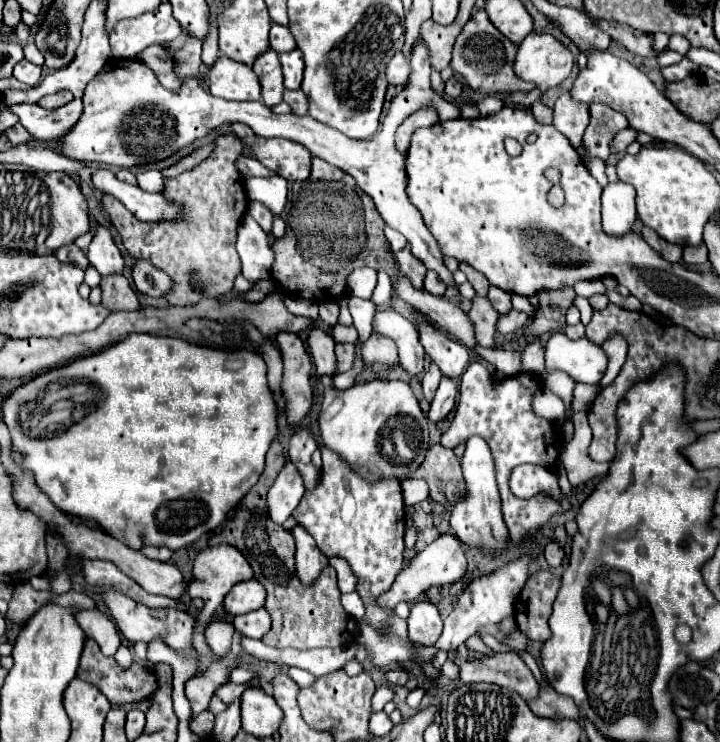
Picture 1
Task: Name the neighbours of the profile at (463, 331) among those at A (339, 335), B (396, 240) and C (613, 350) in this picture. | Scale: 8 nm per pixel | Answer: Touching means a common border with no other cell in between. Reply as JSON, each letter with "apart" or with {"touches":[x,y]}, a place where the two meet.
{"A":"apart","B":"apart","C":"apart"}

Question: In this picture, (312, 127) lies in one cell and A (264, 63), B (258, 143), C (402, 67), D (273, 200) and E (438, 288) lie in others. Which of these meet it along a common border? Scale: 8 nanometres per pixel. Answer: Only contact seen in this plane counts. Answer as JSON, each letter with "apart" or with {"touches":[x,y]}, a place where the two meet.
{"A":{"touches":[264,104]},"B":{"touches":[273,137]},"C":{"touches":[410,71]},"D":"apart","E":{"touches":[438,276]}}

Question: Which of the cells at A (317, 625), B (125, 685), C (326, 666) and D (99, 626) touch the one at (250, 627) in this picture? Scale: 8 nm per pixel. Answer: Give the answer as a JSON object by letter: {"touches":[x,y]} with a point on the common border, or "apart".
{"A":{"touches":[270,621]},"B":"apart","C":{"touches":[252,638]},"D":"apart"}

